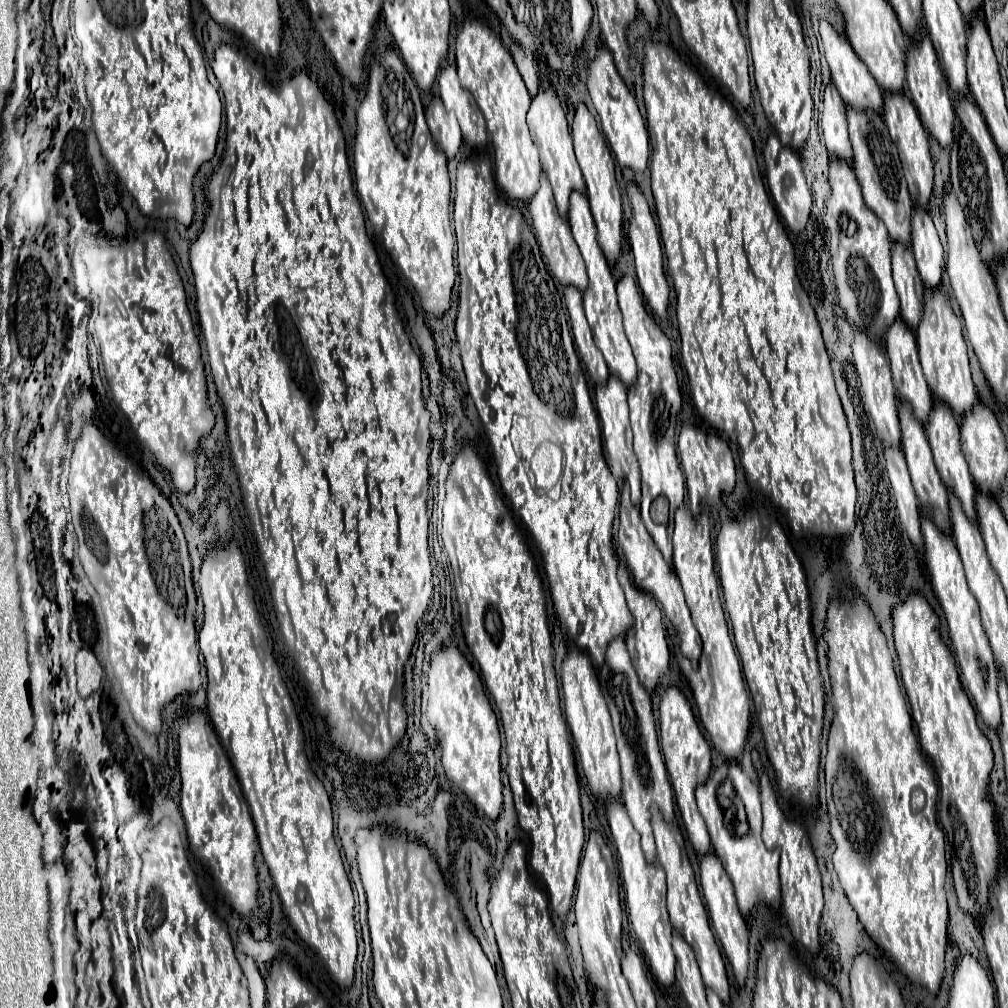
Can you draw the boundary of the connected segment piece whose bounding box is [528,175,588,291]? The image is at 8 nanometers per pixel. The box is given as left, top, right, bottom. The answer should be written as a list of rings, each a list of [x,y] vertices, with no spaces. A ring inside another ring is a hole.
[[[542,175],[542,179],[540,179],[540,189],[538,189],[536,195],[530,199],[528,211],[530,211],[530,215],[532,215],[532,227],[534,227],[536,241],[538,241],[538,245],[542,247],[542,255],[546,257],[546,265],[548,265],[552,277],[558,279],[564,287],[566,287],[566,285],[574,285],[574,287],[578,287],[580,291],[584,291],[586,285],[588,285],[586,265],[584,265],[584,261],[582,261],[582,255],[578,253],[578,245],[576,245],[576,241],[574,241],[574,237],[572,237],[568,219],[564,219],[564,217],[558,213],[558,209],[556,209],[554,193],[552,193],[552,187],[550,187],[550,181],[548,181],[546,175]]]

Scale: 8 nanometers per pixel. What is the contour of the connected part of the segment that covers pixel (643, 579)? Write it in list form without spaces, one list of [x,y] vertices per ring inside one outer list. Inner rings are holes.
[[[624,483],[622,487],[622,497],[620,497],[620,527],[618,527],[618,539],[620,539],[620,547],[624,551],[626,557],[626,565],[634,577],[636,587],[640,587],[646,593],[652,593],[654,599],[662,605],[664,615],[672,621],[672,625],[678,631],[678,641],[680,641],[680,649],[682,653],[692,661],[692,665],[698,665],[698,659],[702,655],[702,641],[700,635],[690,619],[690,611],[682,593],[682,585],[678,583],[678,577],[674,573],[672,567],[668,567],[668,563],[664,561],[660,549],[654,545],[654,539],[650,537],[650,533],[646,531],[644,523],[642,523],[642,515],[640,515],[640,507],[632,505],[630,501],[630,487]]]

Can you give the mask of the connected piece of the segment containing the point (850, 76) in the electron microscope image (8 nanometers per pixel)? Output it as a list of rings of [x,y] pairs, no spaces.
[[[820,21],[820,37],[822,37],[822,45],[824,45],[824,57],[826,57],[830,71],[832,71],[832,81],[834,81],[838,93],[842,95],[844,103],[852,105],[858,111],[880,109],[882,107],[882,89],[874,81],[874,77],[866,69],[866,65],[860,61],[860,57],[854,53],[848,39],[842,37],[828,21]]]

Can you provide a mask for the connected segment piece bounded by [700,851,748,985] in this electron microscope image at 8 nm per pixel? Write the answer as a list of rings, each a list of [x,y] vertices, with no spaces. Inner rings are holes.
[[[714,851],[706,853],[700,857],[700,885],[702,893],[710,911],[710,920],[713,932],[717,939],[722,943],[722,949],[734,969],[734,977],[738,985],[744,985],[746,975],[748,975],[748,927],[744,917],[738,911],[738,905],[734,901],[734,887],[730,885],[730,877],[726,877],[722,861],[716,857]]]

